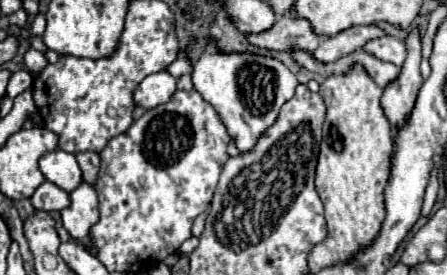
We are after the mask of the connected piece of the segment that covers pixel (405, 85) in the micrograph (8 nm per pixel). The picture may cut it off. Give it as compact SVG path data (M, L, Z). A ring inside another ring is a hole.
M412 29L402 43L406 45L406 51L408 51L406 61L400 67L400 75L384 87L384 93L380 99L382 109L394 127L400 127L404 123L404 119L408 117L408 111L412 111L412 107L414 107L418 89L422 87L418 29Z

